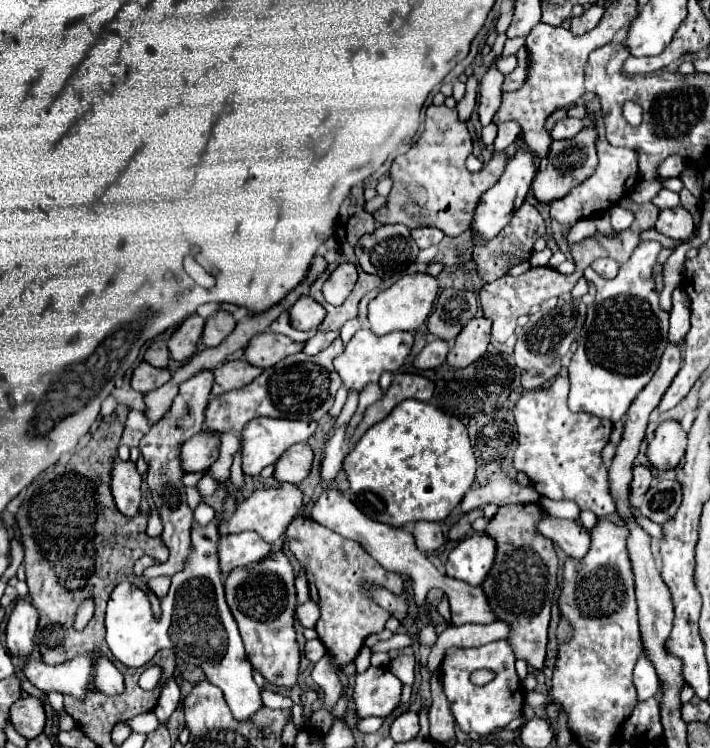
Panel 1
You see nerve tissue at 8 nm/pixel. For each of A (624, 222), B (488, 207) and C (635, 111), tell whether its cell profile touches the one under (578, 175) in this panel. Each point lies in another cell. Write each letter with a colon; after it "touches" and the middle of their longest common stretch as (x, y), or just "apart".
A: apart
B: touches (535, 175)
C: apart

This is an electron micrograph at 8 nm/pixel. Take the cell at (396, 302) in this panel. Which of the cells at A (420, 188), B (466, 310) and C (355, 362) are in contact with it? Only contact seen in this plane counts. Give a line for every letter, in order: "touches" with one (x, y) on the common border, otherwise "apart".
A: apart
B: touches (432, 307)
C: touches (388, 332)

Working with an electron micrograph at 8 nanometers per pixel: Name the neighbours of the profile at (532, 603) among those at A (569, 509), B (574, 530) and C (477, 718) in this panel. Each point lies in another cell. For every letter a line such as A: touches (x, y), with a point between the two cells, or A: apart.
A: touches (542, 507)
B: touches (545, 535)
C: touches (510, 648)

